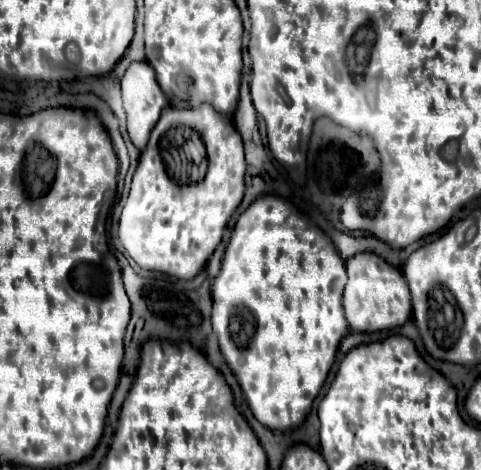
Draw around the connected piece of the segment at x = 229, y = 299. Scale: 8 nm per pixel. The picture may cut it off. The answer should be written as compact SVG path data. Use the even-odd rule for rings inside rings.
M260 196L248 206L246 212L240 214L240 218L232 230L232 238L228 242L224 260L222 260L220 274L216 276L216 280L212 284L212 300L214 300L212 326L214 326L214 334L218 336L218 342L220 342L220 352L222 352L224 360L228 362L230 370L234 372L234 376L236 376L236 380L238 380L238 384L240 384L246 400L248 400L248 406L250 406L254 418L260 424L264 424L266 428L280 430L280 432L296 428L302 424L302 420L310 412L312 402L318 396L318 392L320 392L320 388L322 388L322 384L330 372L330 366L334 364L334 356L336 356L336 350L340 346L340 340L348 334L348 322L346 322L344 308L342 308L342 290L346 286L347 279L344 260L336 252L332 240L320 228L310 224L308 218L300 216L300 212L290 202L286 202L278 196Z

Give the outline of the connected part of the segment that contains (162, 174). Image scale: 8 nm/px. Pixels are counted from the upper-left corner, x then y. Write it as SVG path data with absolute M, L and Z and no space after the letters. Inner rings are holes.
M208 104L196 110L164 108L156 128L152 130L148 146L142 150L130 196L122 210L118 232L122 246L144 270L164 272L182 280L194 278L220 244L230 216L242 202L245 174L242 138L226 116L222 118ZM176 124L188 124L188 128L196 128L200 136L204 136L208 172L200 176L196 184L176 184L176 180L170 180L168 168L164 168L164 132Z

